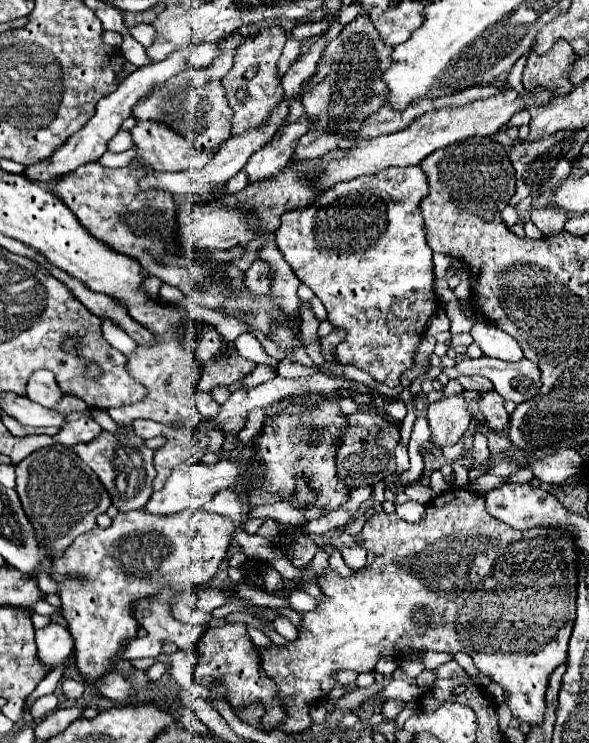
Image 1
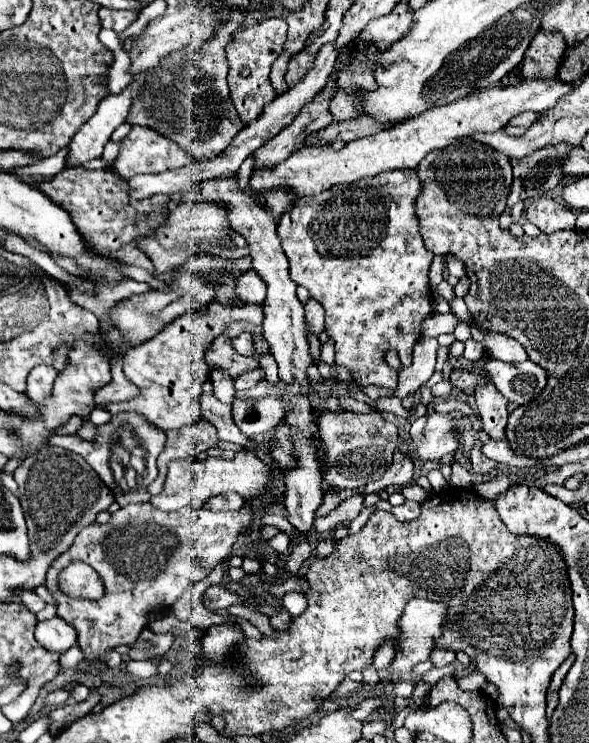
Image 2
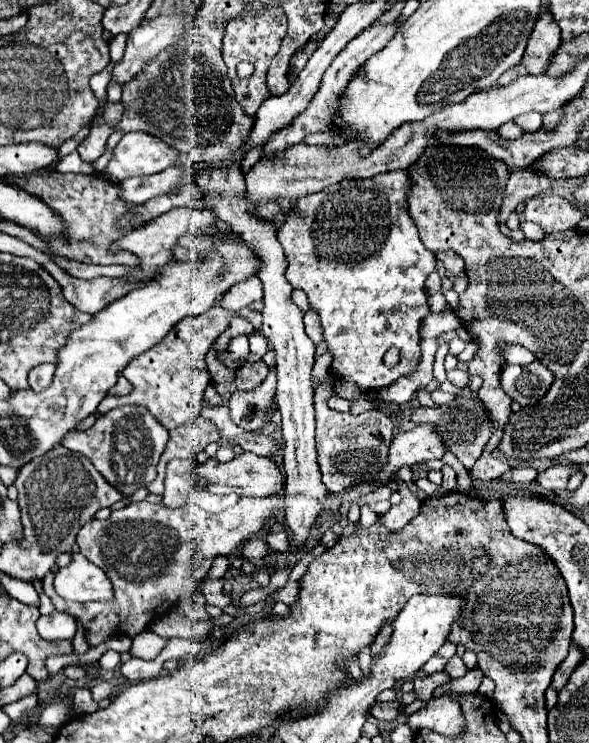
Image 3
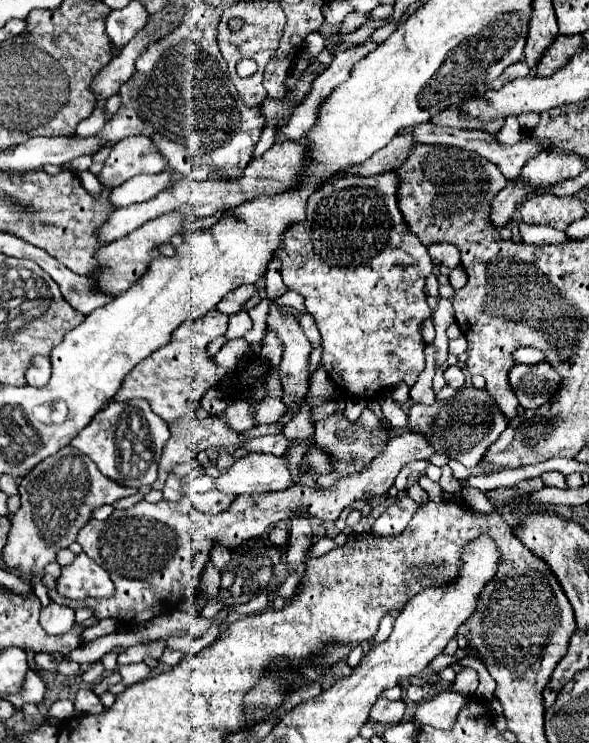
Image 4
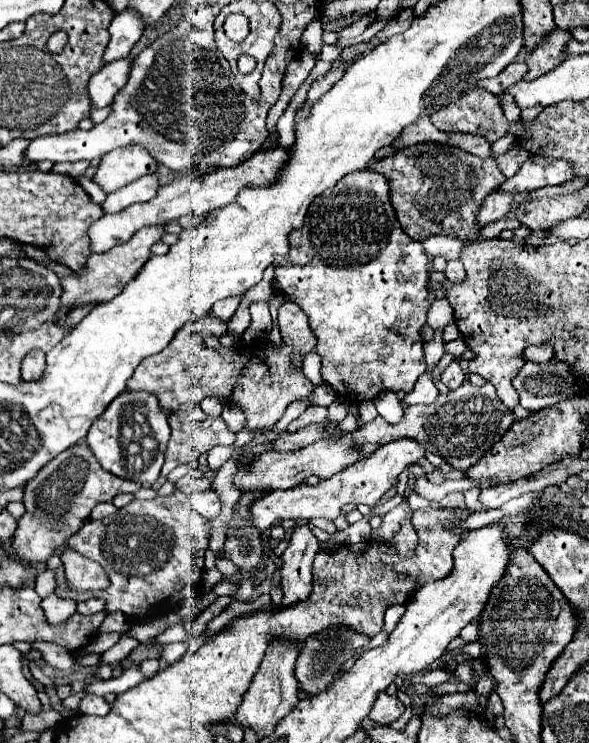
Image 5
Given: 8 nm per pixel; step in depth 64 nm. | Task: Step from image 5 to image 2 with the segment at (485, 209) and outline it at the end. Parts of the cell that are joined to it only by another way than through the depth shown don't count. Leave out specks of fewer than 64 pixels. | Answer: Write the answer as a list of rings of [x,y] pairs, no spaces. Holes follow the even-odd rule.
[[[570,144],[548,146],[522,160],[512,160],[514,180],[506,206],[512,208],[516,202],[548,194],[556,188],[560,178],[564,178],[560,174],[560,158],[564,156],[564,150],[570,148]]]

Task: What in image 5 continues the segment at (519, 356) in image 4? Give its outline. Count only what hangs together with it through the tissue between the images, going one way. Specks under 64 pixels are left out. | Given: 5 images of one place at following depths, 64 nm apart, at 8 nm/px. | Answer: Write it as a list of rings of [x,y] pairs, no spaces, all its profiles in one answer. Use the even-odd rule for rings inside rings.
[[[544,342],[538,346],[528,346],[524,350],[524,358],[532,360],[532,362],[546,362],[546,360],[552,360],[552,356],[554,356],[554,352],[552,352],[550,342]]]

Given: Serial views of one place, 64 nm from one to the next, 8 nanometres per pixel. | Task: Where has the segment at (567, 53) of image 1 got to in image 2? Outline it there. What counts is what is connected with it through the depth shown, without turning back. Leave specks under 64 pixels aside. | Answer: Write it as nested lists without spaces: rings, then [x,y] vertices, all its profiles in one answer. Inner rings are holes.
[[[540,32],[532,38],[528,46],[528,56],[524,56],[522,76],[524,78],[558,78],[556,72],[566,52],[566,42],[560,32]]]

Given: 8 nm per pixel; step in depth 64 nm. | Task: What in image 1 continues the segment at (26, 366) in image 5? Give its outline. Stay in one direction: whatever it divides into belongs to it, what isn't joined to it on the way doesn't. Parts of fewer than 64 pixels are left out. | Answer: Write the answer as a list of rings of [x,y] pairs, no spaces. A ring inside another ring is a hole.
[[[44,368],[36,370],[28,380],[26,396],[32,398],[34,402],[42,404],[44,408],[52,408],[52,404],[56,404],[60,400],[60,388],[58,388],[56,376]]]

